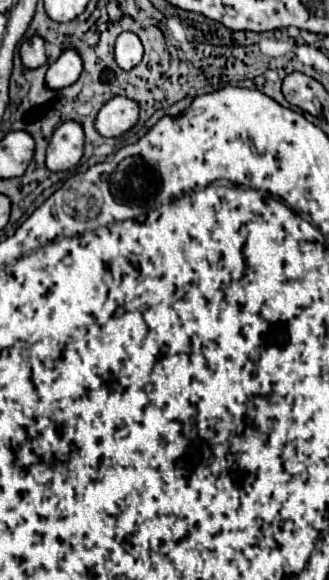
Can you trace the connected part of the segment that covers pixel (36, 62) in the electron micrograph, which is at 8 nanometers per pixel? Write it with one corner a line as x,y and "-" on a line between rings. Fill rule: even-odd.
32,36
28,38
22,46
20,46
20,56
26,68
38,68
46,64
46,50
44,50
44,40
40,36

